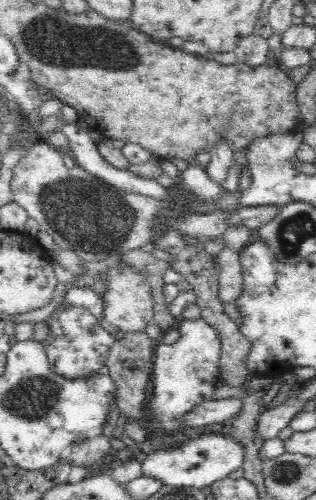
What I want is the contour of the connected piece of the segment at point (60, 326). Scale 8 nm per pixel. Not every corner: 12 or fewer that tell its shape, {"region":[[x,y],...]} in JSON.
{"region":[[88,308],[46,321],[50,369],[73,380],[105,365],[116,337]]}

